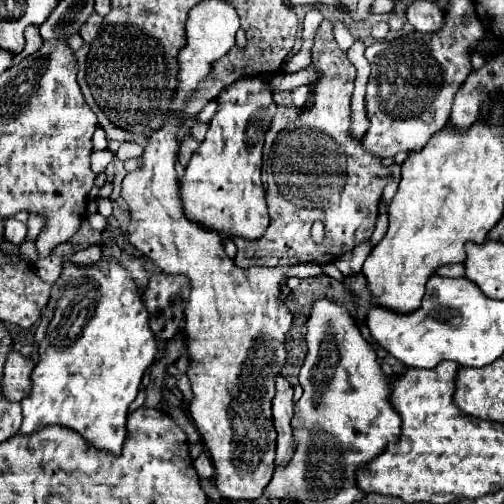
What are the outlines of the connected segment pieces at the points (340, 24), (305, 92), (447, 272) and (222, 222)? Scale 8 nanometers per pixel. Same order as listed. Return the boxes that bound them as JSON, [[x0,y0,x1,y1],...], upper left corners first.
[[332,19,354,51],[290,87,310,107],[436,263,464,277],[180,77,278,239]]

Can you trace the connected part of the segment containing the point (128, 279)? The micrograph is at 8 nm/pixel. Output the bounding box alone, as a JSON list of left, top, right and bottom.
[20,257,158,455]

